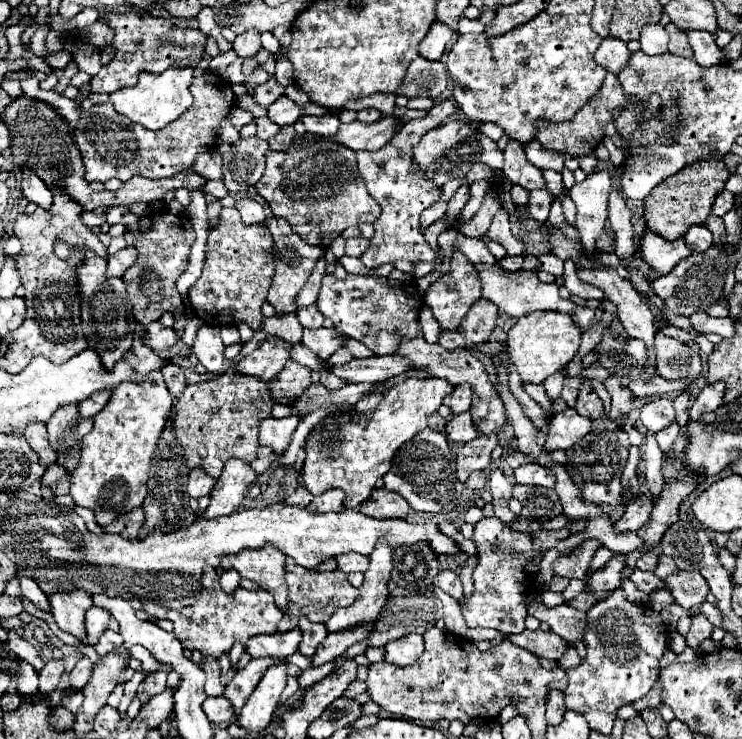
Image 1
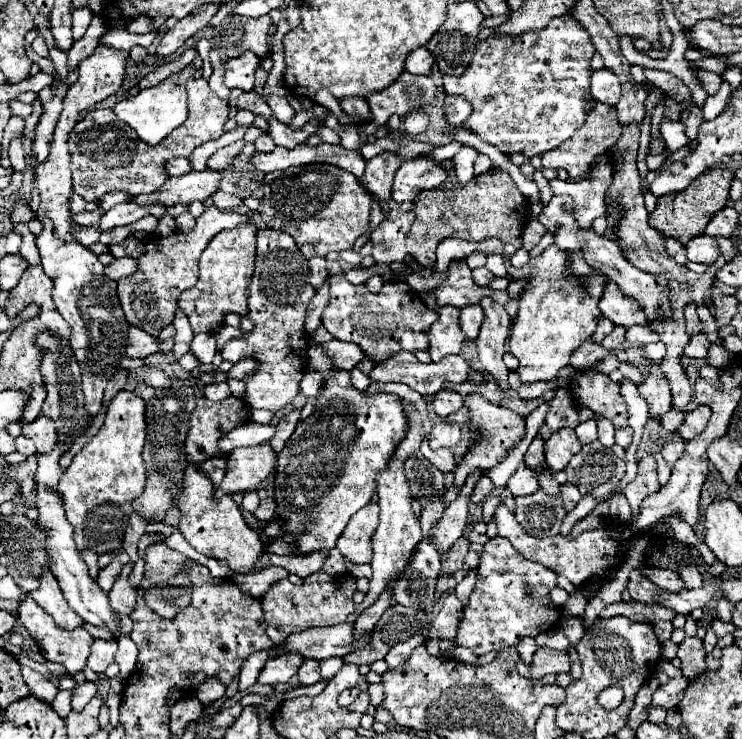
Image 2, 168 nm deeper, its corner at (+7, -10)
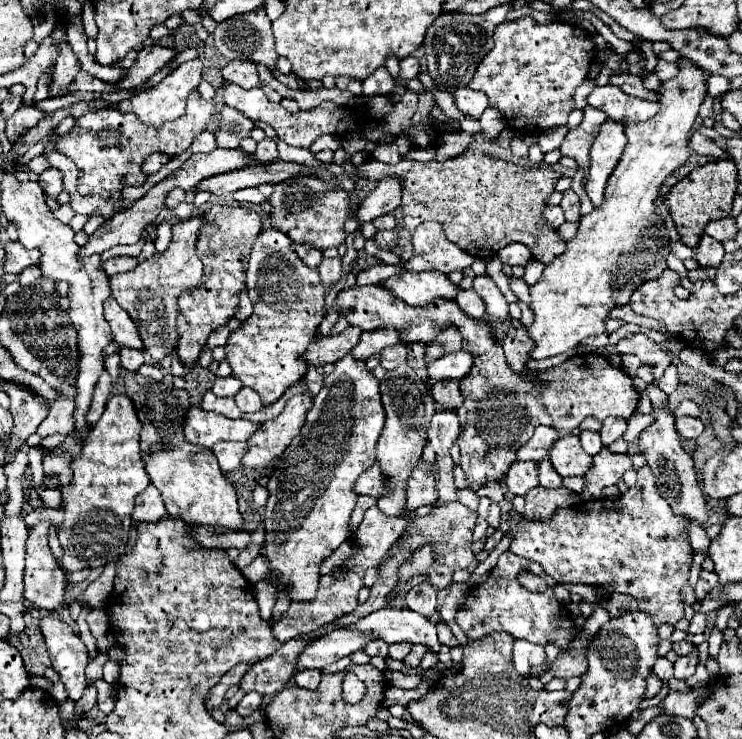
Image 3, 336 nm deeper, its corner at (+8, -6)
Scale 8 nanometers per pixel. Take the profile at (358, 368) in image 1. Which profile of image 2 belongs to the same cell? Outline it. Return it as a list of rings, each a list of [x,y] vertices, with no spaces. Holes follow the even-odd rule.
[[[399,351],[393,357],[385,359],[371,371],[375,383],[397,381],[409,385],[421,395],[431,395],[441,391],[445,381],[463,383],[467,379],[467,361],[461,355],[447,355],[439,363],[419,363],[417,357],[409,351]]]

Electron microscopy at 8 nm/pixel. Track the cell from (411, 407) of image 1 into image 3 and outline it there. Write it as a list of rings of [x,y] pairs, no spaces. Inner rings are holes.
[[[346,355],[346,357],[342,357],[342,359],[336,363],[336,369],[334,369],[330,375],[326,375],[324,387],[320,389],[318,397],[314,397],[312,409],[306,413],[306,423],[304,423],[304,427],[302,427],[302,435],[298,435],[298,439],[292,439],[290,447],[286,447],[286,451],[284,451],[282,457],[280,457],[280,467],[276,467],[276,469],[272,471],[270,481],[268,481],[268,485],[266,485],[266,489],[270,491],[270,497],[268,497],[268,503],[266,503],[266,523],[264,523],[264,525],[266,525],[264,557],[270,561],[270,565],[268,565],[270,571],[266,573],[266,577],[268,577],[272,571],[278,571],[278,573],[282,575],[282,579],[280,579],[280,589],[282,589],[284,585],[292,585],[290,597],[292,597],[294,601],[310,601],[310,599],[316,597],[316,587],[318,587],[318,579],[320,579],[320,571],[318,571],[320,561],[322,561],[324,557],[332,555],[332,551],[334,551],[342,541],[348,539],[350,515],[352,515],[352,511],[354,511],[354,507],[356,507],[356,501],[358,501],[358,493],[354,491],[354,483],[356,483],[356,479],[358,479],[366,469],[370,469],[370,467],[376,463],[374,447],[376,447],[378,435],[382,433],[384,423],[386,423],[386,413],[384,413],[384,407],[382,407],[382,401],[380,401],[378,379],[366,369],[364,361],[358,361],[358,359],[354,359],[352,355]]]

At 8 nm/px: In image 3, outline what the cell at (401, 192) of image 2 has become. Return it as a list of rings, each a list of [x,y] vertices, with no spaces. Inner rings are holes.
[[[382,179],[382,183],[376,185],[374,191],[370,191],[368,197],[360,201],[358,209],[358,219],[360,223],[364,221],[374,221],[378,215],[392,213],[402,199],[402,179]]]

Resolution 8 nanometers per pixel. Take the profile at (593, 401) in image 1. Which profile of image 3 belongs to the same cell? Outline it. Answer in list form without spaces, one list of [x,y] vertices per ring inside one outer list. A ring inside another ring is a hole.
[[[582,431],[580,433],[580,441],[582,441],[582,447],[584,447],[584,451],[588,455],[596,455],[602,449],[600,433],[596,433],[596,431]]]

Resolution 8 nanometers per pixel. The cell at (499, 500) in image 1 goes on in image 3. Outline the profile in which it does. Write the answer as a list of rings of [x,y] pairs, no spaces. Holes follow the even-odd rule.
[[[648,465],[637,471],[636,484],[620,497],[602,497],[560,509],[548,525],[526,523],[512,509],[508,523],[512,533],[510,551],[540,563],[556,583],[614,585],[618,593],[636,597],[640,611],[650,613],[654,625],[674,625],[684,617],[680,587],[688,583],[694,561],[686,531],[688,519],[670,511],[666,499],[654,487],[654,473]]]

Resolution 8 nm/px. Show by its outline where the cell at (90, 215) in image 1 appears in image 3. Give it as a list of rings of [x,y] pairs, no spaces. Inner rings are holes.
[[[172,189],[172,191],[166,195],[164,205],[166,205],[168,209],[174,209],[174,207],[178,207],[178,205],[184,201],[184,195],[186,195],[186,191],[182,191],[182,189]]]

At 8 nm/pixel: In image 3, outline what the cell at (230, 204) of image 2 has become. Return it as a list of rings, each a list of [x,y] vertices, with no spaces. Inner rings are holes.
[[[248,187],[248,189],[242,189],[242,191],[236,191],[236,193],[232,193],[232,199],[236,201],[236,203],[262,203],[262,201],[266,201],[266,197],[254,187]]]

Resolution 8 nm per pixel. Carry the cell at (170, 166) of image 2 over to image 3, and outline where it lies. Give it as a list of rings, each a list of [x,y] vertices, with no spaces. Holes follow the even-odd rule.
[[[154,153],[154,155],[150,155],[146,161],[144,161],[144,165],[142,165],[142,171],[146,171],[148,175],[152,175],[152,173],[156,173],[156,171],[160,171],[166,163],[170,161],[170,157],[168,155],[162,155],[162,153]]]

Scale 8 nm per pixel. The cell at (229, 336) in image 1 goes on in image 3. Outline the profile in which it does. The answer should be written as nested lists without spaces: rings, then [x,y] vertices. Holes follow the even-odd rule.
[[[266,229],[256,237],[246,269],[246,289],[254,313],[232,331],[224,345],[226,361],[232,367],[232,375],[252,387],[264,405],[270,405],[290,385],[304,379],[308,363],[302,357],[308,343],[316,337],[328,291],[322,287],[318,271],[310,271],[298,259],[290,237],[278,229]]]

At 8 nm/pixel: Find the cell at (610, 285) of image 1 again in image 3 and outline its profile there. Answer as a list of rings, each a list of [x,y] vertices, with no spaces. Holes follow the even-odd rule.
[[[668,403],[662,407],[654,407],[652,415],[654,415],[654,423],[650,427],[646,427],[646,431],[642,431],[642,435],[638,437],[638,447],[640,447],[642,455],[648,459],[648,467],[652,469],[652,473],[656,477],[658,491],[668,501],[668,505],[672,507],[674,513],[686,515],[690,521],[696,519],[700,525],[704,525],[704,521],[708,519],[704,493],[698,485],[692,457],[688,453],[684,453],[684,449],[680,447],[680,435],[674,427],[674,415],[672,415]]]

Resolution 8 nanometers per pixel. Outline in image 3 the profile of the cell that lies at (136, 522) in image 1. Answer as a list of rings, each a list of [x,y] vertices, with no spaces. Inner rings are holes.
[[[150,483],[146,491],[136,497],[132,519],[134,523],[144,523],[144,521],[158,521],[162,517],[166,517],[166,509],[160,499],[160,491]]]

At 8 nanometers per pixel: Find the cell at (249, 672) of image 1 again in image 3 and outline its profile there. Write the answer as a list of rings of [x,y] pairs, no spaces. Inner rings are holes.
[[[336,629],[330,635],[324,635],[324,637],[312,641],[310,645],[306,645],[302,655],[298,655],[296,671],[322,669],[324,665],[330,665],[330,663],[338,661],[340,657],[360,651],[372,639],[374,639],[374,635],[364,635],[360,631]]]

